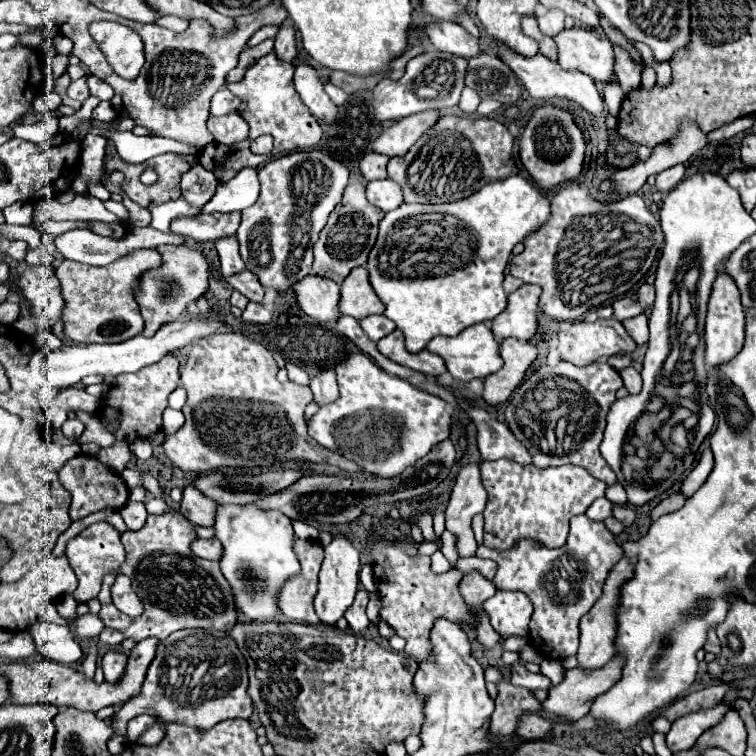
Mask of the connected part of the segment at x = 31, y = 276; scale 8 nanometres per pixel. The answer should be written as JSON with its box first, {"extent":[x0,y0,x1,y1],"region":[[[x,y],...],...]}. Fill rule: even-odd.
{"extent":[18,267,64,317],"region":[[[28,267],[18,279],[18,287],[30,303],[32,315],[34,311],[44,313],[46,317],[58,317],[58,313],[62,313],[64,299],[52,267]]]}

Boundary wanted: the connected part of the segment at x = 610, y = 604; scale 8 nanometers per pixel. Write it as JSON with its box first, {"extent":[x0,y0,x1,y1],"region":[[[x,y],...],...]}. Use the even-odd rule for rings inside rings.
{"extent":[578,557,636,669],"region":[[[622,557],[610,571],[606,583],[604,583],[604,593],[602,597],[594,603],[594,607],[582,617],[580,621],[580,649],[578,649],[578,667],[584,669],[598,669],[606,665],[614,655],[616,655],[616,609],[620,607],[620,587],[632,579],[634,575],[634,565],[636,559],[632,557]]]}

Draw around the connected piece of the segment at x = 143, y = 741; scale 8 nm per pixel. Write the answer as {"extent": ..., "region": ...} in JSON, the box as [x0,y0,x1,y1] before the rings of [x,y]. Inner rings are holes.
{"extent":[136,725,165,745],"region":[[[155,725],[148,729],[136,742],[141,745],[157,745],[164,737],[165,732],[158,726]]]}

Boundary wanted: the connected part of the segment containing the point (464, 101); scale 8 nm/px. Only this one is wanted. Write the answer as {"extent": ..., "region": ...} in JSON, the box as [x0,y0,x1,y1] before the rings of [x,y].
{"extent":[460,87,480,113],"region":[[[466,87],[464,91],[462,91],[462,99],[460,99],[460,109],[464,111],[464,113],[474,113],[476,109],[478,109],[478,105],[480,105],[480,95],[474,91],[474,89],[470,89],[470,87]]]}

